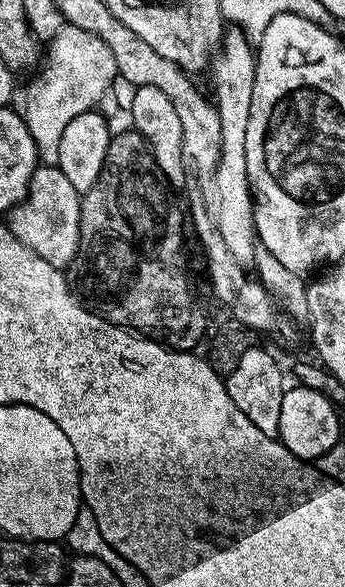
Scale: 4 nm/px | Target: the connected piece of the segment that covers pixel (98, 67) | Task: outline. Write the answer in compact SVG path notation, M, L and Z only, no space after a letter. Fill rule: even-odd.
M62 24L53 38L48 39L49 59L40 67L41 74L32 75L33 83L25 90L25 110L23 117L31 132L31 140L37 145L37 157L44 165L59 164L59 139L63 131L75 116L83 116L83 112L94 109L97 101L109 90L113 81L118 81L115 56L99 36L91 32L83 32L83 28L75 28Z

